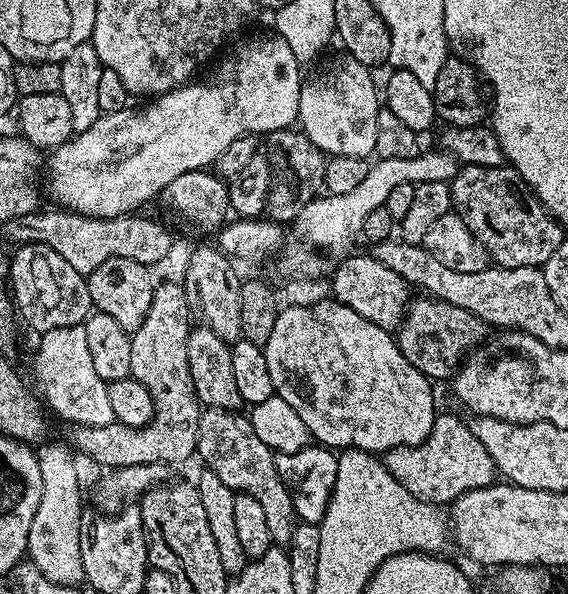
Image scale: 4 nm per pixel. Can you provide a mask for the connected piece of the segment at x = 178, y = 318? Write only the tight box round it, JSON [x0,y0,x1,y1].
[71,280,203,469]

